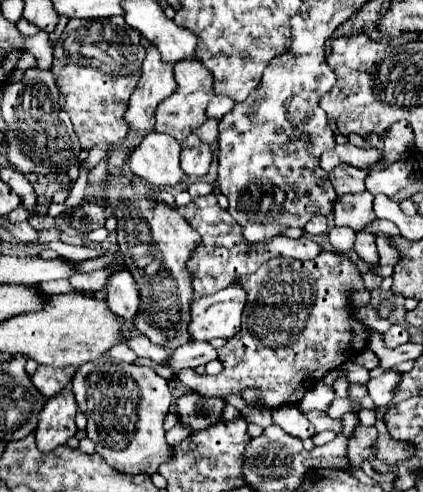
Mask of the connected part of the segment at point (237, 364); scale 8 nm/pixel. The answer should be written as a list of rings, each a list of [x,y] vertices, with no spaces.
[[[321,251],[311,261],[273,257],[265,265],[261,265],[257,273],[239,277],[235,283],[245,289],[247,303],[243,311],[241,331],[233,335],[225,347],[219,349],[223,371],[219,375],[199,375],[195,369],[181,369],[181,373],[177,373],[177,379],[181,379],[183,385],[197,389],[201,395],[241,395],[245,387],[259,387],[261,399],[267,407],[297,403],[309,391],[309,387],[313,387],[313,383],[323,379],[331,369],[337,369],[339,365],[363,353],[369,345],[371,329],[357,319],[357,313],[351,305],[351,291],[363,291],[365,283],[357,265],[341,253]]]

